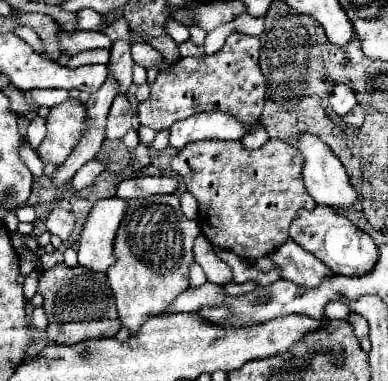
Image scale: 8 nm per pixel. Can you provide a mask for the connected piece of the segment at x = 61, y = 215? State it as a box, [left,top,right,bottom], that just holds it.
[46,207,74,241]

